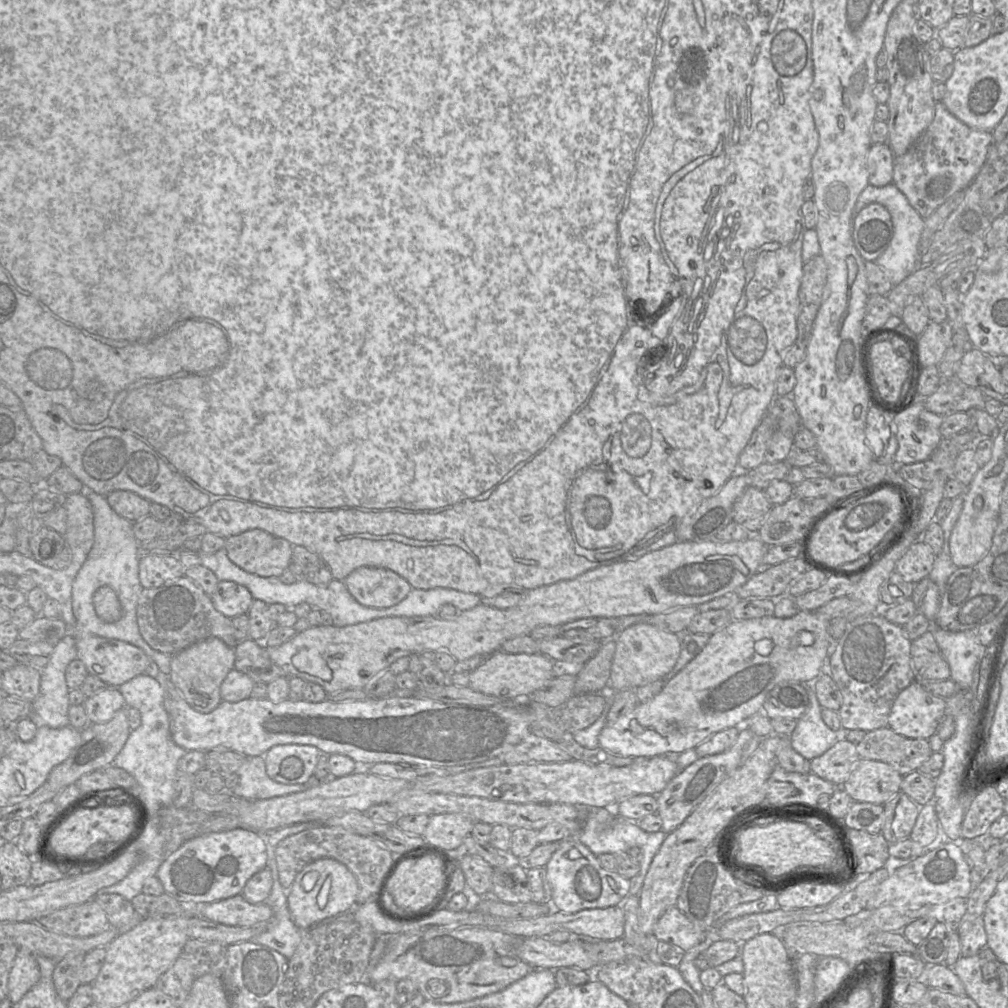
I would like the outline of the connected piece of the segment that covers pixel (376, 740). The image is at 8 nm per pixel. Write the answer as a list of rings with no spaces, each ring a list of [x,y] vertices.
[[[161,671],[156,676],[155,680],[163,688],[164,694],[170,693],[172,700],[172,714],[170,714],[170,732],[172,740],[176,745],[186,751],[203,751],[210,750],[231,750],[238,752],[246,757],[264,756],[265,753],[276,745],[282,744],[304,744],[317,747],[323,754],[342,754],[352,758],[358,765],[362,766],[363,770],[367,767],[381,762],[407,764],[411,766],[424,766],[424,767],[447,767],[455,765],[465,765],[474,762],[482,762],[488,759],[499,757],[503,752],[509,750],[511,747],[518,744],[530,732],[530,712],[519,707],[509,705],[493,705],[493,706],[480,706],[480,705],[467,705],[467,704],[450,704],[443,703],[431,699],[414,696],[411,694],[397,694],[393,693],[384,698],[367,698],[364,700],[349,700],[342,702],[333,702],[325,699],[321,702],[309,702],[304,699],[291,700],[285,699],[278,703],[274,703],[267,698],[254,699],[248,698],[238,702],[222,701],[217,708],[210,713],[200,713],[192,709],[185,701],[181,693],[174,686],[170,680],[169,674],[164,674]]]

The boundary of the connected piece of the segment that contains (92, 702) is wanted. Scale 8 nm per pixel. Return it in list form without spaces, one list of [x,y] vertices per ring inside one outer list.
[[[107,687],[96,692],[86,698],[83,706],[88,717],[88,724],[108,722],[117,711],[127,708],[117,687]]]

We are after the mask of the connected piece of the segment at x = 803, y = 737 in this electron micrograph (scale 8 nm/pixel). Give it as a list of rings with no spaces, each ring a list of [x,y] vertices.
[[[814,681],[800,683],[805,683],[805,688],[809,696],[809,708],[804,715],[797,720],[797,725],[789,736],[789,740],[791,747],[805,759],[810,761],[822,755],[836,743],[836,731],[829,728],[821,718],[822,707],[818,703],[814,692]]]

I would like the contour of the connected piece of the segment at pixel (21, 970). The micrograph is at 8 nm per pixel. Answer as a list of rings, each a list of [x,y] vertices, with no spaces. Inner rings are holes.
[[[19,949],[8,978],[11,1003],[14,1005],[19,1002],[39,979],[40,969],[37,957],[27,949]]]

